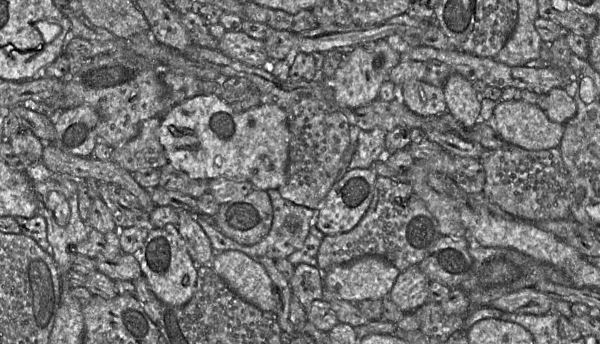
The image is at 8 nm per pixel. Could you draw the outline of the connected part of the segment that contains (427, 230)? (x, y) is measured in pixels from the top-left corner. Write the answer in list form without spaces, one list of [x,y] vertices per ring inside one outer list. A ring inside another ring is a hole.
[[[378,176],[371,204],[361,221],[349,232],[325,235],[317,254],[317,267],[326,272],[332,267],[350,263],[363,256],[378,256],[393,264],[400,272],[417,266],[440,236],[435,218],[406,181]]]

